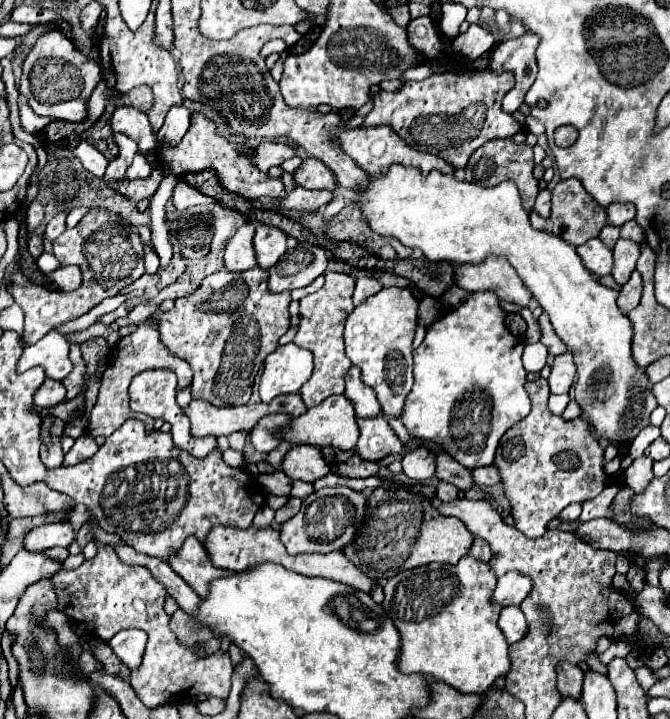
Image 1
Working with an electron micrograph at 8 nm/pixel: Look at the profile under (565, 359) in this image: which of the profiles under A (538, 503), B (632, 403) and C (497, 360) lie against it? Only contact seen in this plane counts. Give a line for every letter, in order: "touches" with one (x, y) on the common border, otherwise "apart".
A: touches (548, 385)
B: touches (575, 366)
C: apart

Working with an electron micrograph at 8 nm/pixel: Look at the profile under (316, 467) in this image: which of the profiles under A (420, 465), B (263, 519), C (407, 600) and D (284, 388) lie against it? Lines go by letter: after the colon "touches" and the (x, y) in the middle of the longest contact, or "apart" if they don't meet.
A: apart
B: apart
C: apart
D: apart

